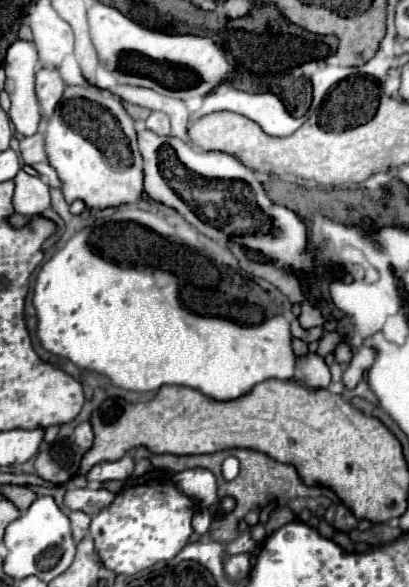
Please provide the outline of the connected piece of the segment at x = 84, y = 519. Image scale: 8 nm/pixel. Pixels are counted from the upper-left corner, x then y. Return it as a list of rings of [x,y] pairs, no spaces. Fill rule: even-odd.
[[[69,512],[69,520],[71,520],[71,530],[73,530],[73,540],[81,542],[89,534],[91,516],[85,512]]]

